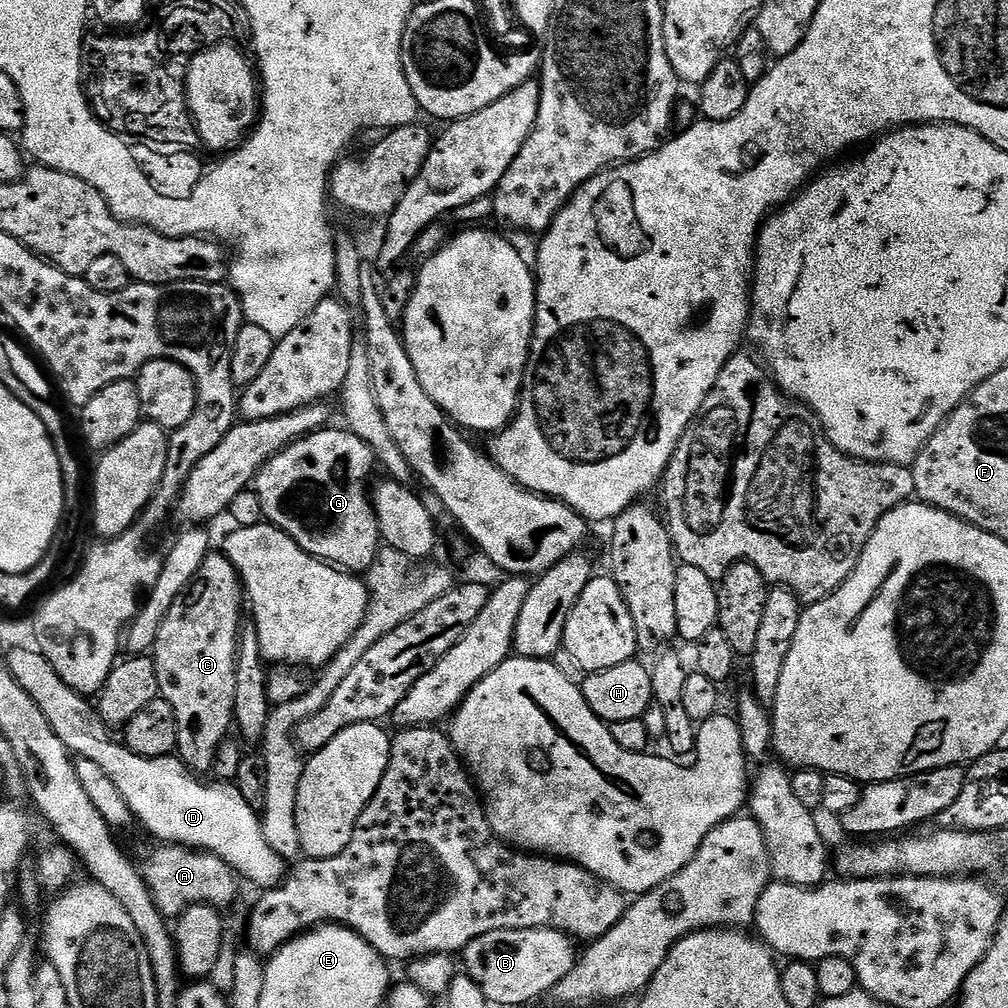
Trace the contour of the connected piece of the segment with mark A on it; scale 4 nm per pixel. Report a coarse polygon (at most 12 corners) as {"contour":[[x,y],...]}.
{"contour":[[181,844],[140,869],[156,905],[179,919],[191,904],[227,910],[240,882],[224,859]]}

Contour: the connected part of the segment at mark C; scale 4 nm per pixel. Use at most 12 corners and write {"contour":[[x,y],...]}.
{"contour":[[209,554],[154,645],[178,756],[211,773],[234,728],[246,591]]}

